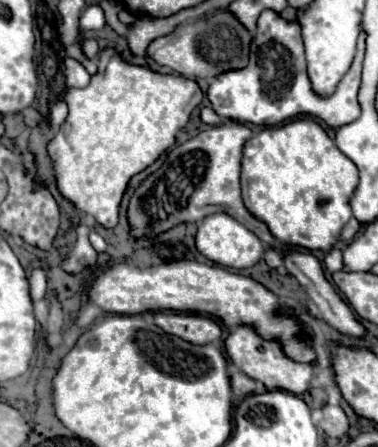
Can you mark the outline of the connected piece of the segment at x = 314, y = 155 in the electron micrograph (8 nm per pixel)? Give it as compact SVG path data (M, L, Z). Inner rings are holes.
M296 119L286 125L262 129L244 145L240 181L246 209L258 221L268 225L274 239L306 251L330 251L338 241L342 227L352 217L348 201L358 185L358 169L350 159L346 159L344 153L340 153L340 149L316 121Z

